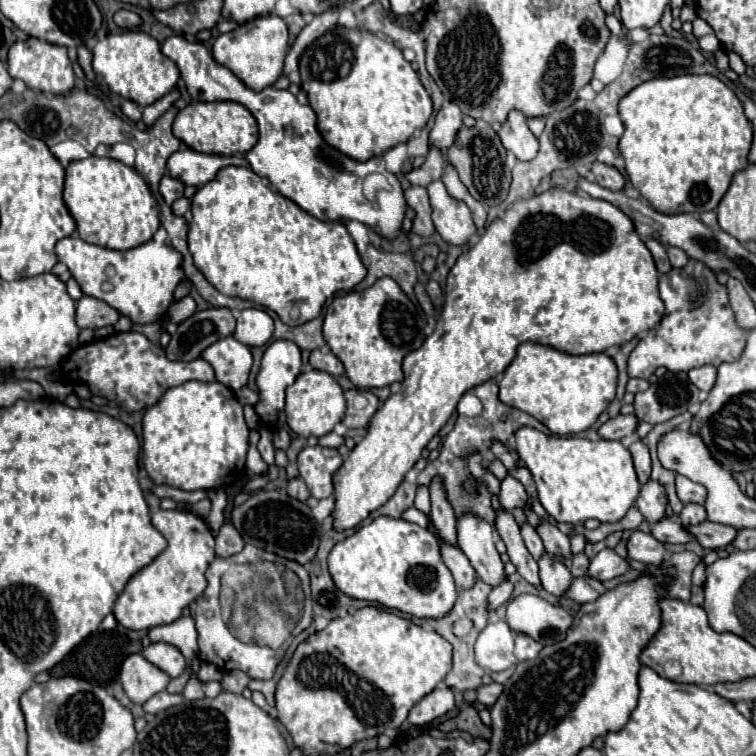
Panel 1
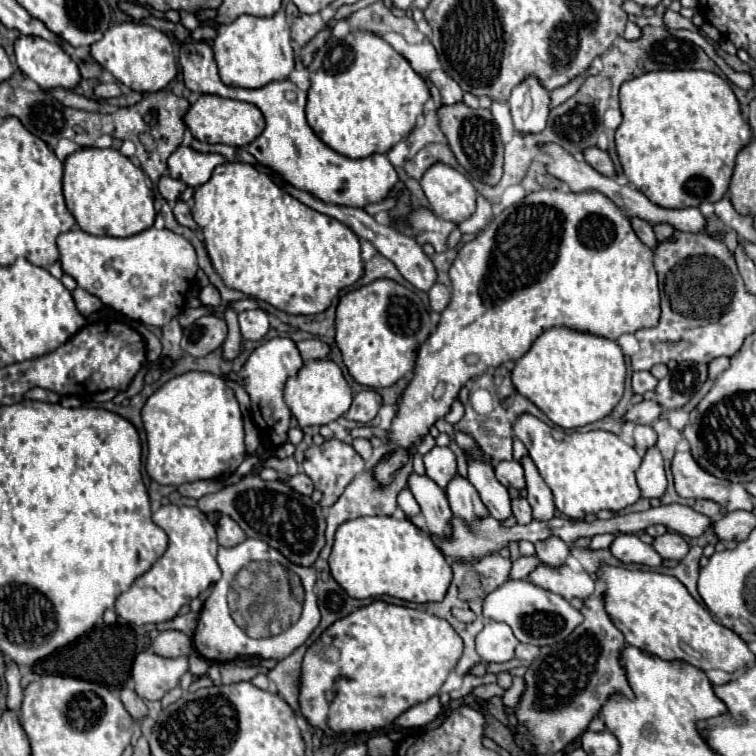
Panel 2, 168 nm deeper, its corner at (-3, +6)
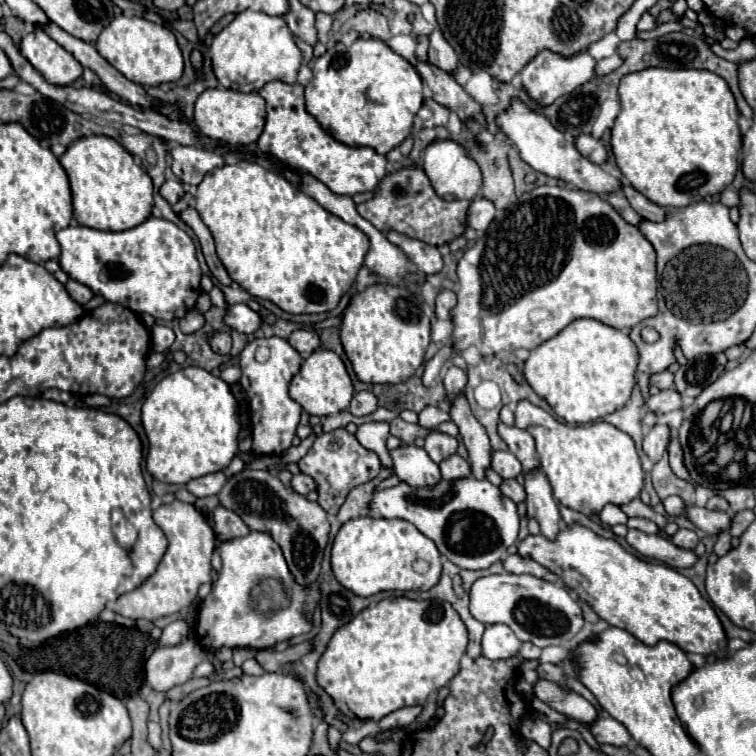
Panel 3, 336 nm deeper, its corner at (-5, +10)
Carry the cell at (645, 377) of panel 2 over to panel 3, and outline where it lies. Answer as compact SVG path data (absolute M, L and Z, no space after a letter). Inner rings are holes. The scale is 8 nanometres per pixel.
M664 370L664 372L660 372L660 374L652 374L652 376L650 376L650 386L658 386L660 390L672 388L672 386L674 386L674 376L672 376L668 370Z

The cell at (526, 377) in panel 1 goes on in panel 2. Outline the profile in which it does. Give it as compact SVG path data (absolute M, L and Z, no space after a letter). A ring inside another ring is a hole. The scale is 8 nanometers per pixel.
M566 326L544 332L512 370L516 390L562 428L580 428L608 416L624 394L624 380L626 362L614 340Z

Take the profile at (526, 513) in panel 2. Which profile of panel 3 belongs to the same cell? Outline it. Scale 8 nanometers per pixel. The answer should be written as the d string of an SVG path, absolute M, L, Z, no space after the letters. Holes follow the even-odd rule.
M504 480L504 482L500 484L500 490L502 490L504 496L508 496L510 500L514 500L516 504L518 504L518 502L524 502L524 486L518 484L516 480Z

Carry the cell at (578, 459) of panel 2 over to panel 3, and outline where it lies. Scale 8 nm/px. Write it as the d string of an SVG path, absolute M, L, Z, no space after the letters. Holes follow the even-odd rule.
M528 400L518 402L516 426L532 434L542 470L552 486L554 498L562 506L592 516L598 514L606 504L626 504L640 496L644 472L634 448L634 440L616 426L608 422L596 422L592 426L568 426Z

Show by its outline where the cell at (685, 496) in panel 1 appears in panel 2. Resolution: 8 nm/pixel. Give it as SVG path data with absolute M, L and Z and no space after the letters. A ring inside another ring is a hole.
M676 452L672 458L674 488L682 498L708 498L718 502L726 512L732 510L752 510L750 494L742 484L726 482L706 474L690 452Z

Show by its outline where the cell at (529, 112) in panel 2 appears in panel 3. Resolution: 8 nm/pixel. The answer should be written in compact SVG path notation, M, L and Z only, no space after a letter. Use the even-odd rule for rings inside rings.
M544 50L532 62L528 62L524 66L524 70L520 72L520 76L522 76L522 88L540 106L550 106L556 98L560 98L564 94L570 94L574 88L578 88L584 82L588 82L594 76L594 64L596 64L596 60L588 52L580 52L576 56L562 58L560 54Z

